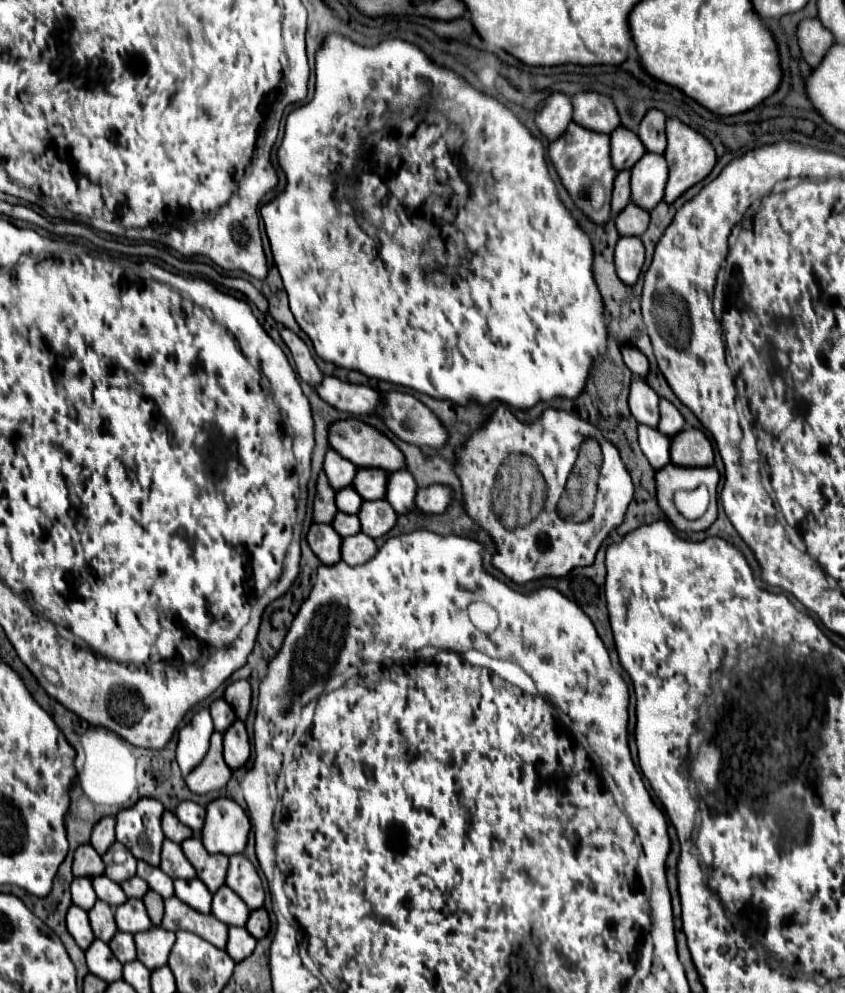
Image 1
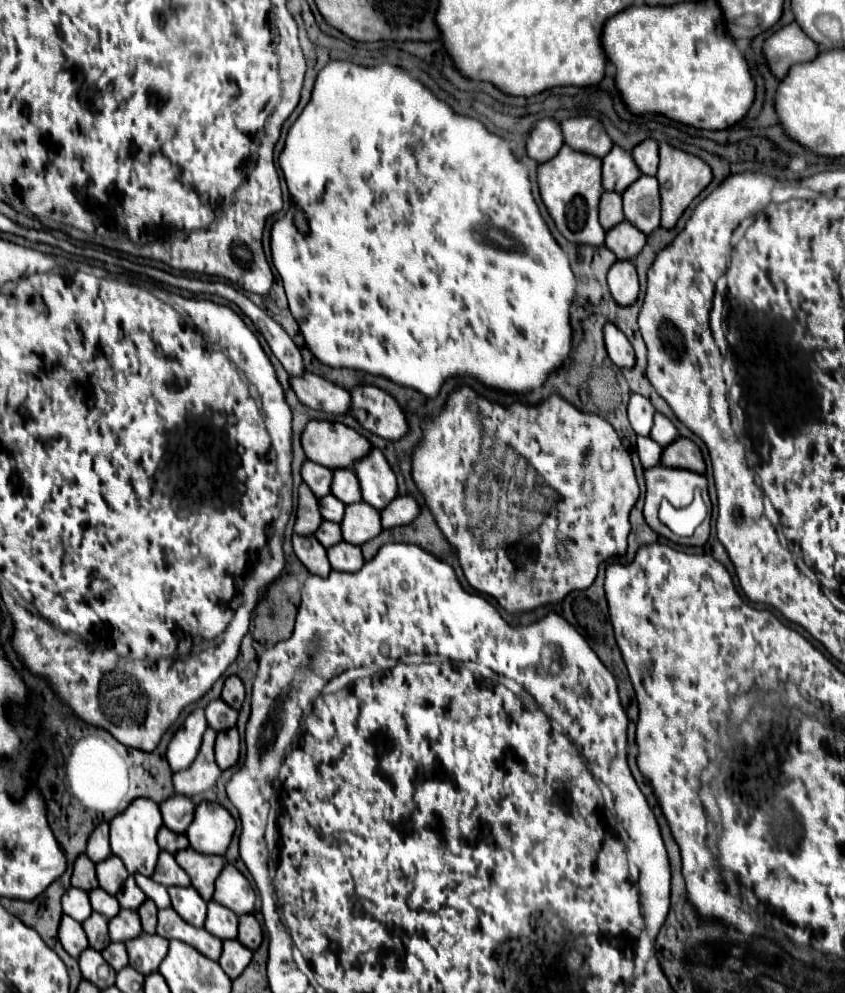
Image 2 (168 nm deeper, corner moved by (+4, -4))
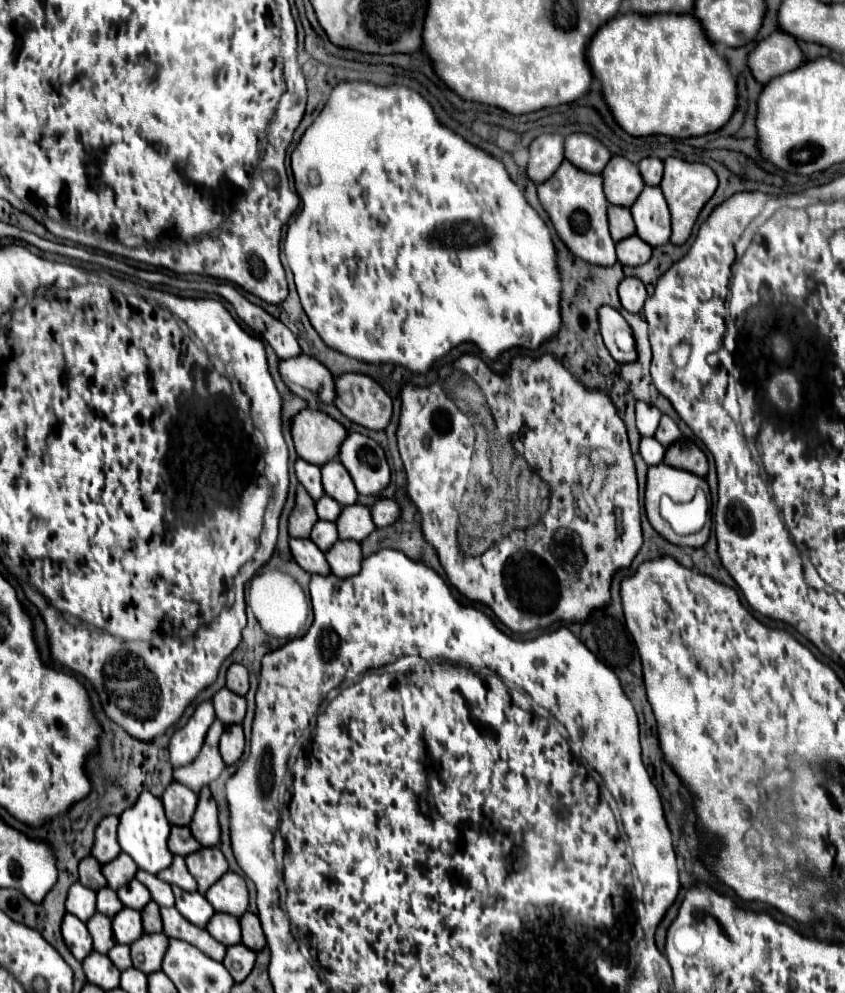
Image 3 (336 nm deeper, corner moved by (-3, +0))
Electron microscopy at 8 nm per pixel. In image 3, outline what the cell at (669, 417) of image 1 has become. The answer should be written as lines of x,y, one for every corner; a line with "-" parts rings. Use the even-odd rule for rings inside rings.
662,416
660,426
658,426
654,438
656,438
660,444
664,444
664,448
668,448
672,442
676,442
676,440
680,438
680,430
678,430
676,422
674,422
670,416

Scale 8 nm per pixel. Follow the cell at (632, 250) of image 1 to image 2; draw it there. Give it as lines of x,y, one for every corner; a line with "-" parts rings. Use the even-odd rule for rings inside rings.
615,262
613,268
609,270
607,284
611,296
619,306
631,306
639,296
639,282
633,262

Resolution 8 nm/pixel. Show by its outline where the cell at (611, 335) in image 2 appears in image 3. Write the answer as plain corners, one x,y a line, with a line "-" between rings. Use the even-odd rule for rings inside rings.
610,306
600,308
600,332
604,338
606,348
610,350
612,358
618,364
626,364
636,360
636,340
632,336
632,328
628,322
622,318
622,314

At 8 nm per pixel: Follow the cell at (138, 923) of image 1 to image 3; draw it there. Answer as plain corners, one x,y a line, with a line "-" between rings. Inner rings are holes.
122,908
112,918
112,930
114,930
114,938
118,944
132,944
134,940
138,940
144,934
140,912
136,912
132,908

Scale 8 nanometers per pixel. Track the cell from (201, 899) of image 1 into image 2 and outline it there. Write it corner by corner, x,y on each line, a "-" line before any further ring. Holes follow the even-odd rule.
171,886
169,888
169,896
173,902
173,910
177,910
177,914
189,922
195,924
197,928
203,926
205,916
207,916
207,902
201,900
201,896
197,896
195,888
177,888

